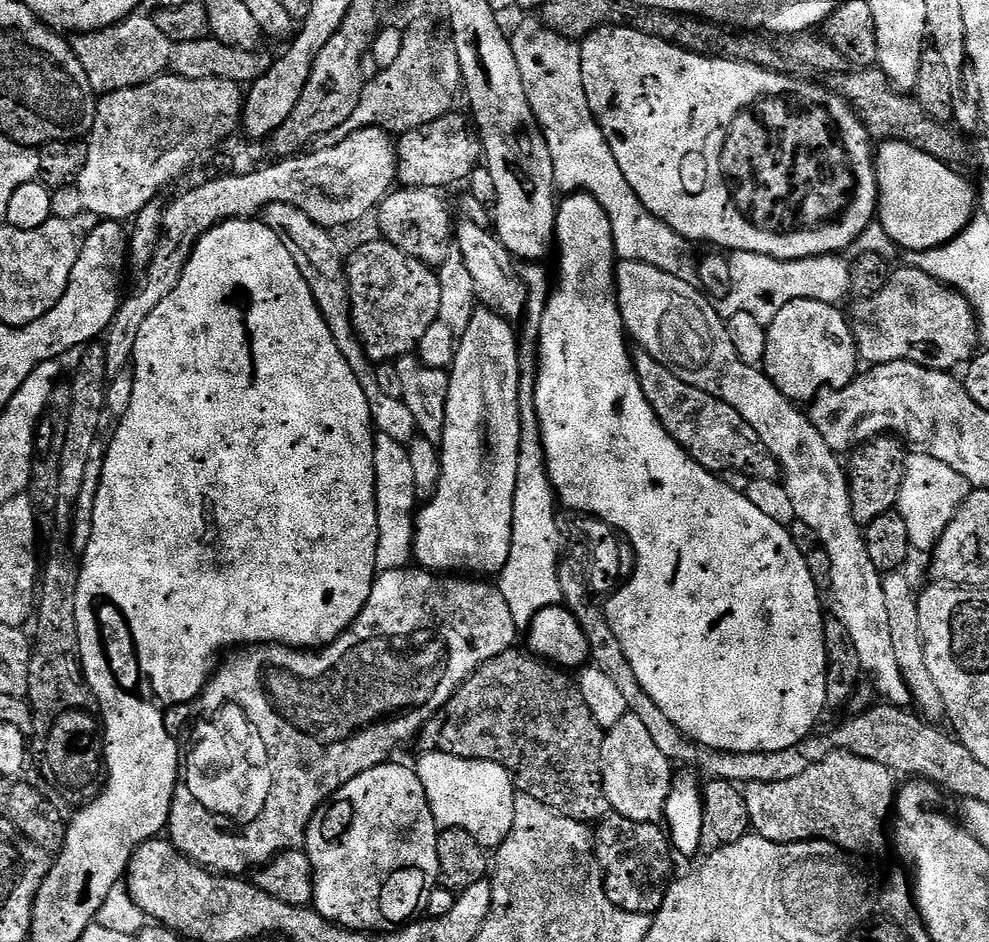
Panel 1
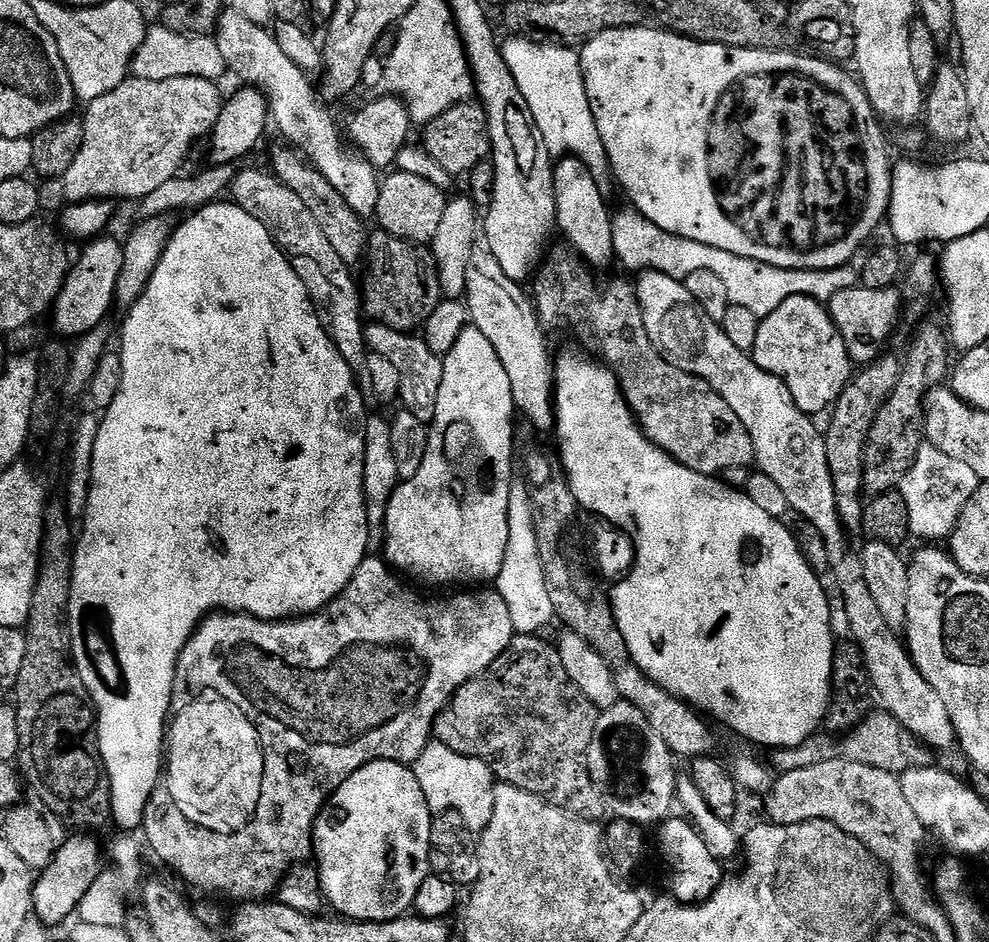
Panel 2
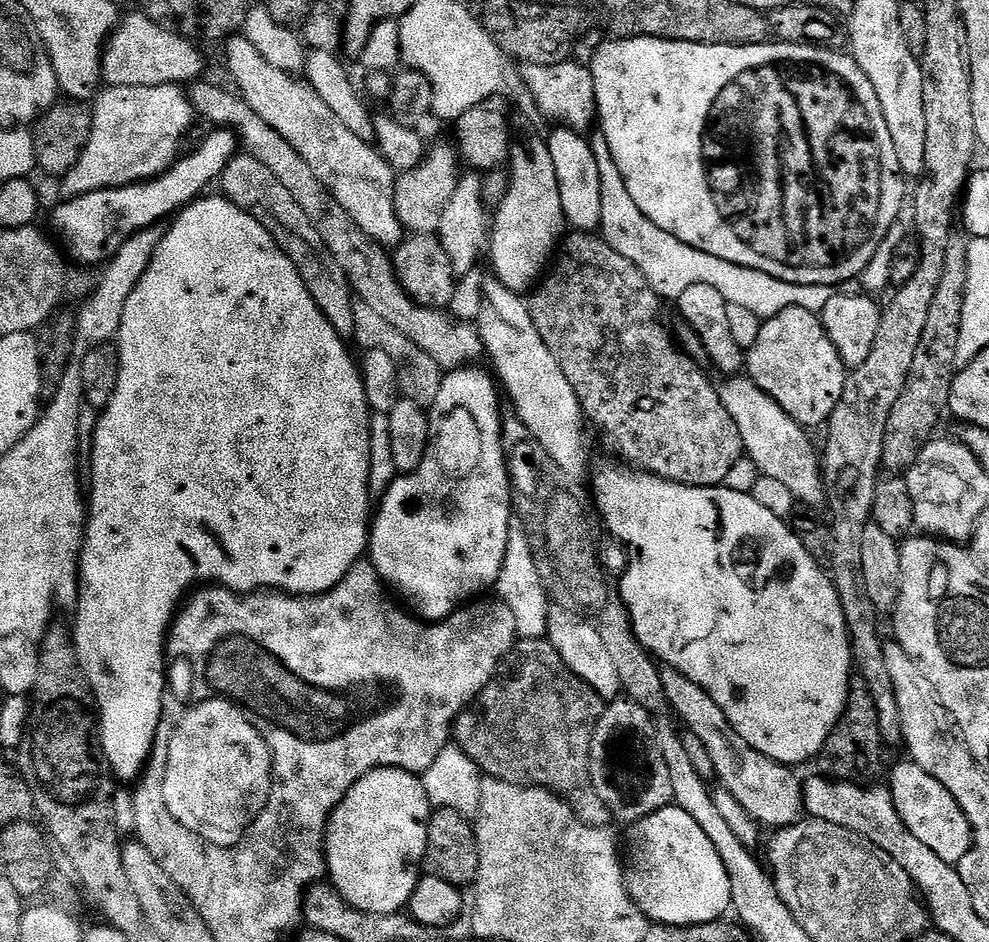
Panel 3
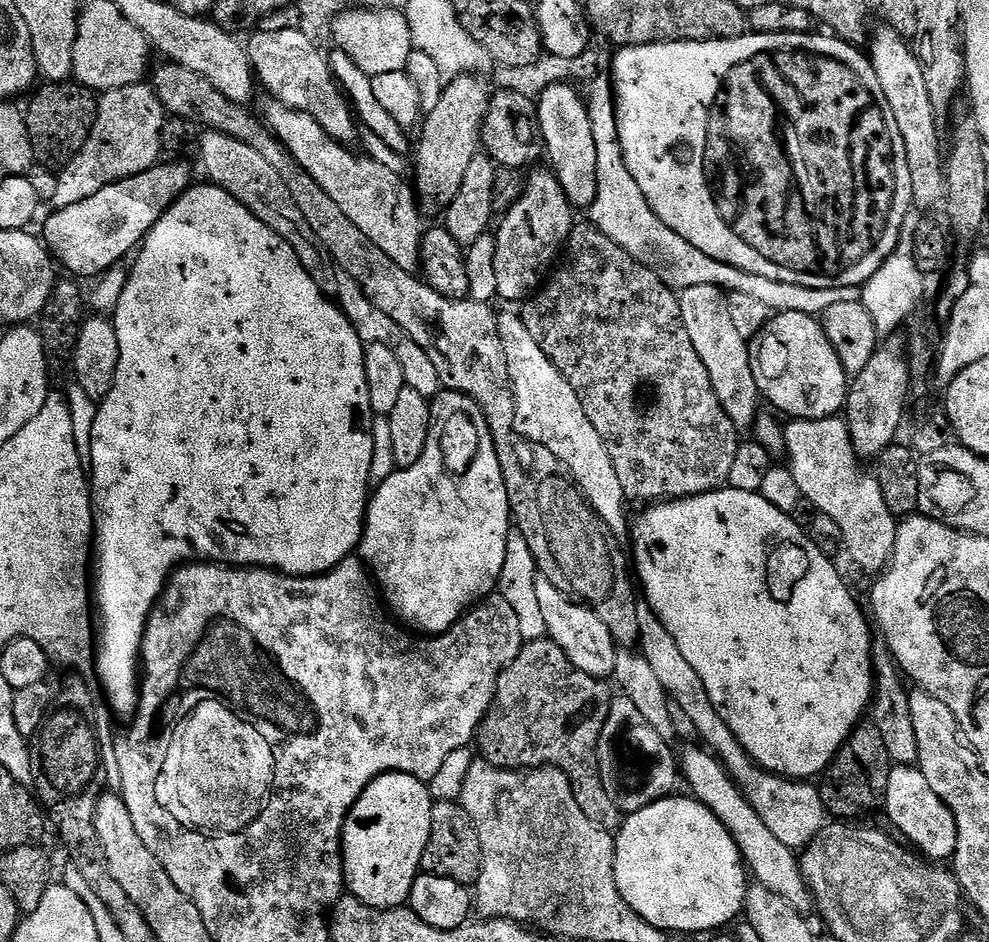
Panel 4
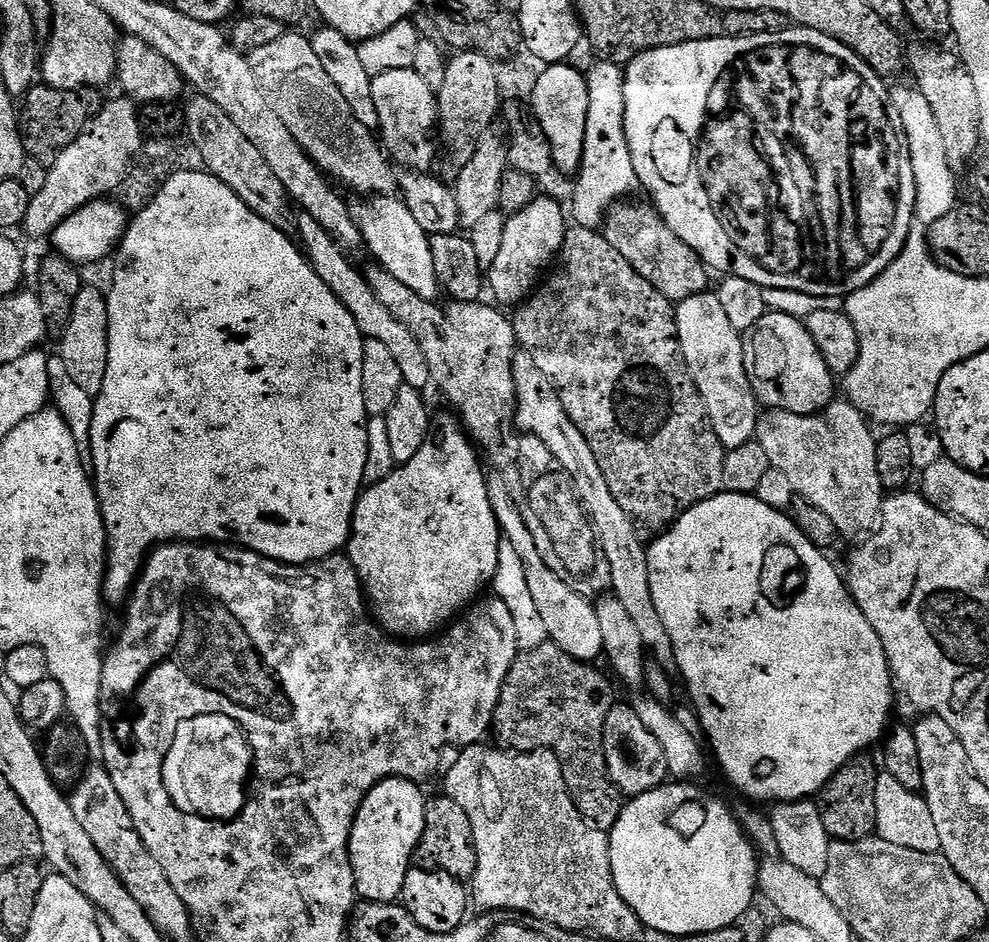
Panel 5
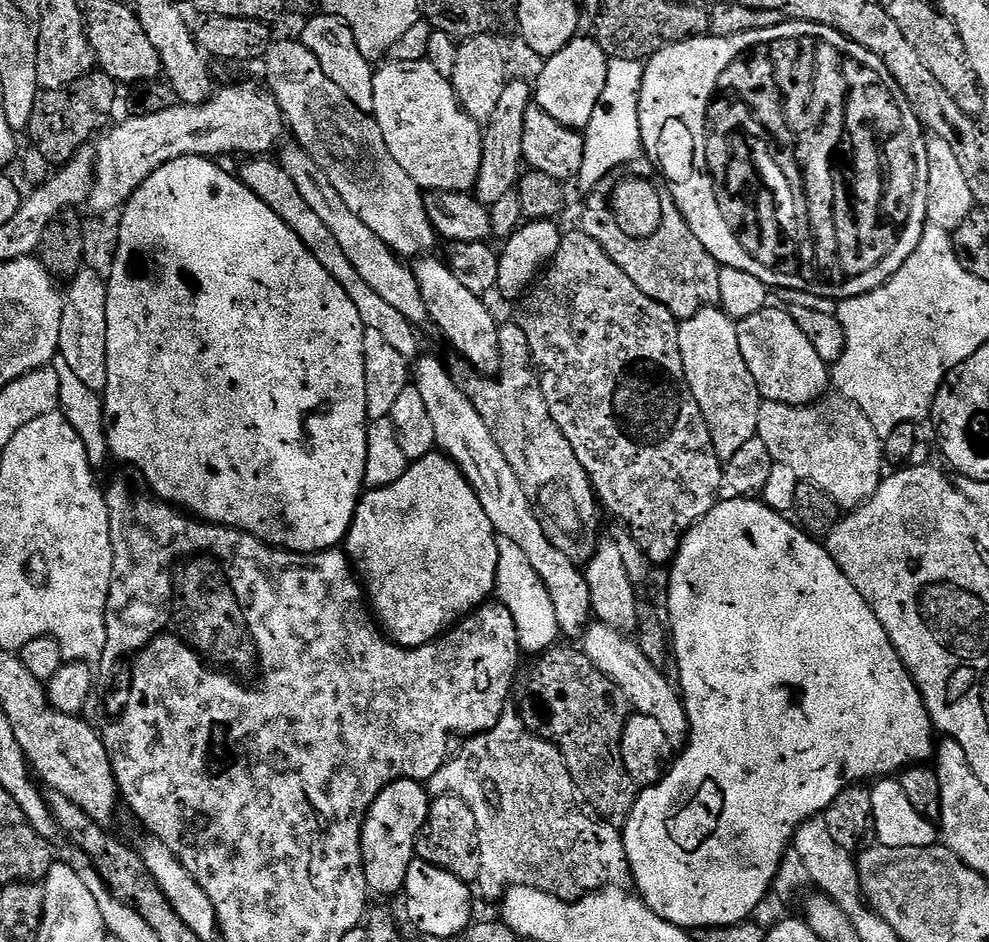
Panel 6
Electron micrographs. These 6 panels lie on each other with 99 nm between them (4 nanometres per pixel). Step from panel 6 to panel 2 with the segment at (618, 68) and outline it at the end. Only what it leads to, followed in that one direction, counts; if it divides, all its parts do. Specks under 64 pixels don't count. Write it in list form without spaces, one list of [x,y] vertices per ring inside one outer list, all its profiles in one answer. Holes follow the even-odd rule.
[[[625,208],[622,212],[616,212],[612,220],[612,237],[614,238],[615,259],[622,262],[623,266],[634,272],[654,271],[664,273],[666,277],[686,282],[690,277],[700,275],[703,272],[714,274],[728,287],[728,280],[732,280],[732,259],[734,254],[718,250],[717,247],[704,246],[700,242],[690,242],[680,235],[672,235],[664,232],[660,227],[654,226],[640,212],[633,208]]]

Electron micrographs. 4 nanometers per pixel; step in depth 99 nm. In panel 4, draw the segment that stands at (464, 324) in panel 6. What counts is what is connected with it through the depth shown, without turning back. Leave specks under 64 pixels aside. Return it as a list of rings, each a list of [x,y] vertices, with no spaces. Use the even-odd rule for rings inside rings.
[[[279,102],[270,104],[266,123],[290,155],[300,163],[301,170],[310,174],[310,178],[314,178],[314,182],[318,182],[318,186],[322,186],[322,190],[338,202],[342,214],[346,214],[346,218],[350,218],[350,222],[354,222],[354,226],[358,226],[358,230],[362,230],[362,234],[366,234],[366,238],[370,238],[370,242],[374,242],[386,258],[398,262],[402,270],[415,273],[421,267],[422,227],[420,214],[416,210],[418,200],[409,181],[395,176],[386,170],[386,166],[374,162],[367,155],[355,156],[351,147],[330,138],[330,134],[326,134],[326,130],[322,130],[310,114],[295,112]]]

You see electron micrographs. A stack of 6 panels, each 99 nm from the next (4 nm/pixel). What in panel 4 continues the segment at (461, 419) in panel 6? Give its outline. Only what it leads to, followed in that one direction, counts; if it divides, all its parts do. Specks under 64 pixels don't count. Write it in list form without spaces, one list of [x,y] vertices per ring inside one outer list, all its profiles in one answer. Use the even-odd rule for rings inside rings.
[[[537,575],[536,593],[548,636],[566,654],[566,658],[570,658],[570,662],[574,662],[578,670],[594,678],[604,680],[611,677],[616,671],[618,645],[610,630],[606,630],[606,622],[602,622],[602,618],[598,618],[598,614],[594,614],[589,605],[581,604],[562,594],[562,590],[558,590],[558,586],[554,586],[554,582],[550,582],[545,576]]]

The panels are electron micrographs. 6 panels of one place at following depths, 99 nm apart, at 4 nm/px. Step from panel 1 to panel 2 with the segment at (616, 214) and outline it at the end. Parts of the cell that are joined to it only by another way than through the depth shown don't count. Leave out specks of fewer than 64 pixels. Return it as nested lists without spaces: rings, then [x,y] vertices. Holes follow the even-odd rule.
[[[509,35],[506,38],[501,41],[501,52],[522,96],[530,105],[547,148],[553,157],[571,154],[580,160],[590,170],[599,188],[607,191],[611,168],[586,92],[579,53],[563,45],[540,44],[527,37]]]

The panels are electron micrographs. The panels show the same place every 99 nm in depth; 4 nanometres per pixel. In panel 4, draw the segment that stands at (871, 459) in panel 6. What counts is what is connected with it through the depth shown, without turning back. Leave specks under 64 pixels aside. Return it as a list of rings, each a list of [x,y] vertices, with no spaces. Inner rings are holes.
[[[835,415],[821,420],[792,420],[789,425],[784,428],[784,452],[786,457],[788,456],[786,467],[794,474],[794,482],[798,482],[801,497],[811,507],[838,522],[838,530],[842,530],[844,539],[843,551],[852,555],[853,562],[862,571],[872,572],[871,574],[883,573],[888,567],[888,561],[892,559],[898,520],[893,516],[890,506],[886,506],[886,498],[882,498],[882,486],[875,475],[871,471],[864,472],[860,465],[863,463],[852,445],[847,419]]]

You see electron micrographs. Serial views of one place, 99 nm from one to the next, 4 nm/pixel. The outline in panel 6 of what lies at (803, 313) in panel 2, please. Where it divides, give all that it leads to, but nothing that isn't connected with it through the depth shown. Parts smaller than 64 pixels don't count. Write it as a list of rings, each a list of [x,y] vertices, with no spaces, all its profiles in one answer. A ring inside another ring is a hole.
[[[769,306],[737,323],[742,358],[746,358],[746,366],[750,366],[750,374],[754,374],[754,382],[764,400],[790,406],[814,404],[829,391],[829,365],[818,358],[806,334],[798,330],[798,322],[794,322],[791,311],[780,308]]]

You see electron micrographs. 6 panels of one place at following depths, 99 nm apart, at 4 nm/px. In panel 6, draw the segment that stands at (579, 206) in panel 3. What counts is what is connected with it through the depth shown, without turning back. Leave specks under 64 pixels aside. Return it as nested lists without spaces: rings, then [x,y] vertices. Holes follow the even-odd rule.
[[[595,39],[571,40],[565,48],[558,50],[558,54],[543,61],[544,69],[540,77],[534,80],[534,103],[542,106],[550,118],[558,118],[562,126],[584,130],[606,86],[608,62],[607,54],[599,48]]]

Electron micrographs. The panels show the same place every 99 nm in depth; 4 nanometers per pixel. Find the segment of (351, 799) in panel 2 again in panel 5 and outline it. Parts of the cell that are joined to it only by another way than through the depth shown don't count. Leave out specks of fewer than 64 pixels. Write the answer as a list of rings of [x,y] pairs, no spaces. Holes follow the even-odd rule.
[[[391,776],[374,785],[366,794],[362,806],[352,823],[352,833],[348,843],[350,862],[356,879],[356,894],[361,901],[370,904],[391,904],[399,901],[404,894],[404,883],[409,868],[413,867],[416,848],[424,833],[426,822],[426,796],[420,793],[421,785],[403,776]]]

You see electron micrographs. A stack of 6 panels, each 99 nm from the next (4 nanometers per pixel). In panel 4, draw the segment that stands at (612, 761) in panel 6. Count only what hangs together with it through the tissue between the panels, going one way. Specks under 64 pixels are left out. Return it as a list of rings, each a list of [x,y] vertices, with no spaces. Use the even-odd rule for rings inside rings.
[[[550,638],[529,640],[520,649],[514,662],[506,665],[498,678],[492,705],[485,714],[484,721],[480,723],[474,744],[478,752],[480,747],[479,755],[487,764],[511,772],[529,768],[561,767],[568,776],[574,798],[582,812],[598,827],[616,832],[623,824],[624,814],[606,793],[600,772],[603,727],[606,726],[614,699],[614,692],[606,685],[604,680],[578,670],[578,666],[574,666],[574,662],[570,662],[570,658],[566,658],[566,654]]]

